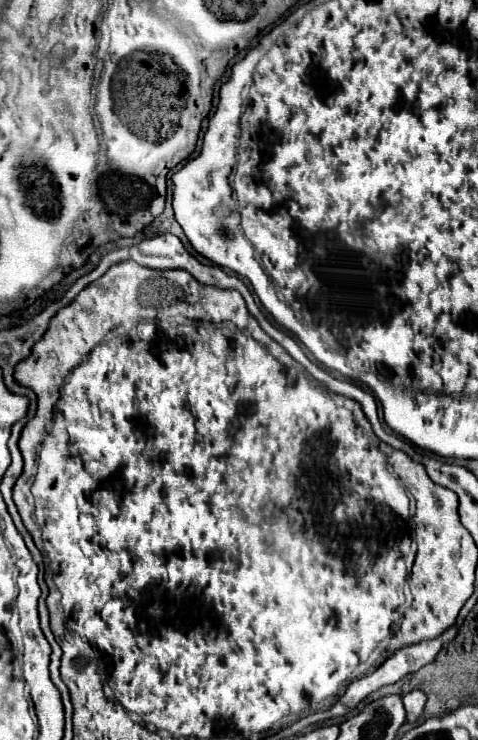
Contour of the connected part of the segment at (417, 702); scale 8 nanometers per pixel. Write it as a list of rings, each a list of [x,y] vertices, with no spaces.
[[[415,690],[411,694],[405,694],[403,696],[403,704],[405,704],[405,710],[407,710],[407,722],[417,722],[423,708],[425,708],[425,702],[427,702],[427,694],[423,690]]]

